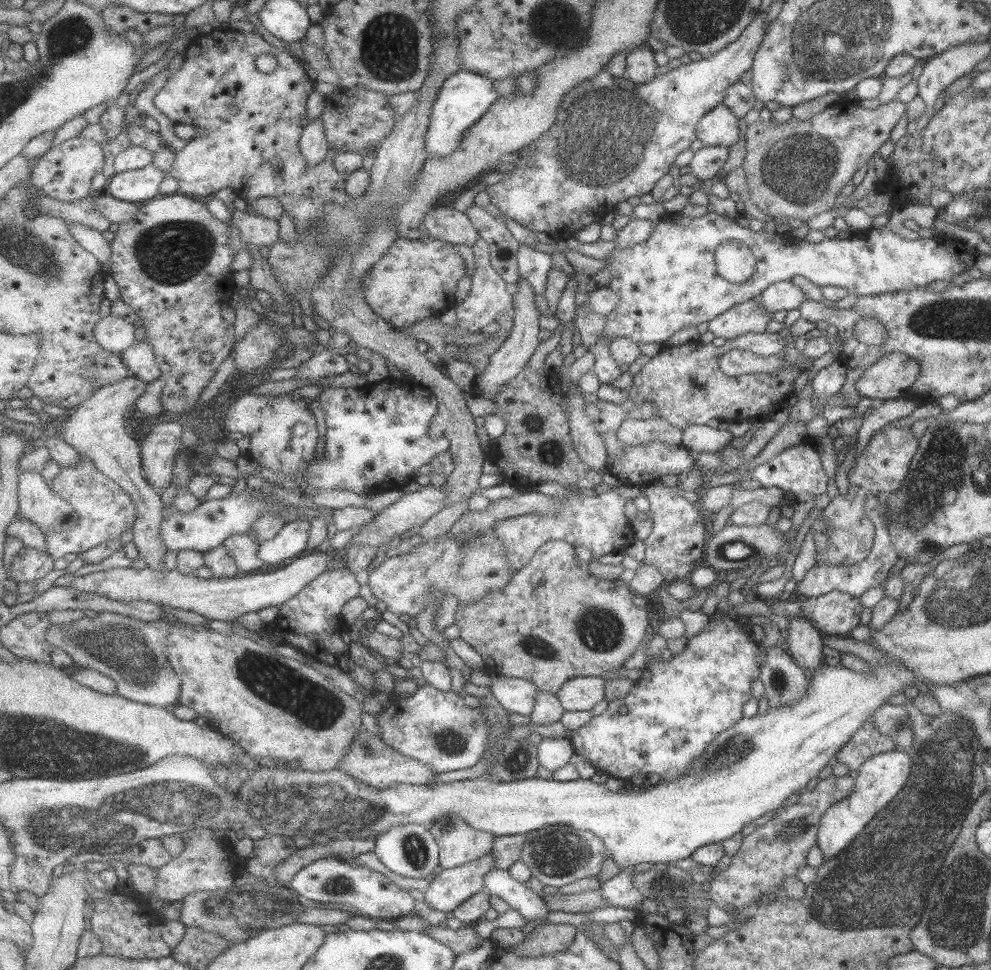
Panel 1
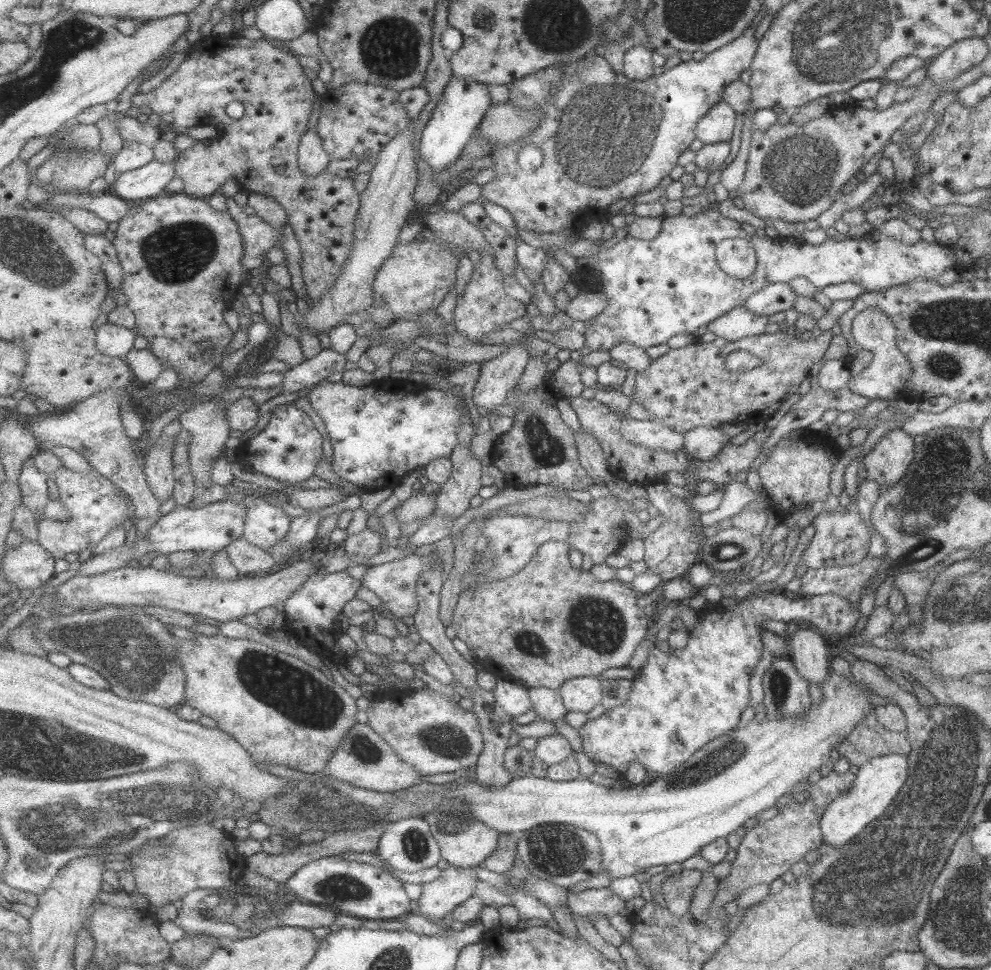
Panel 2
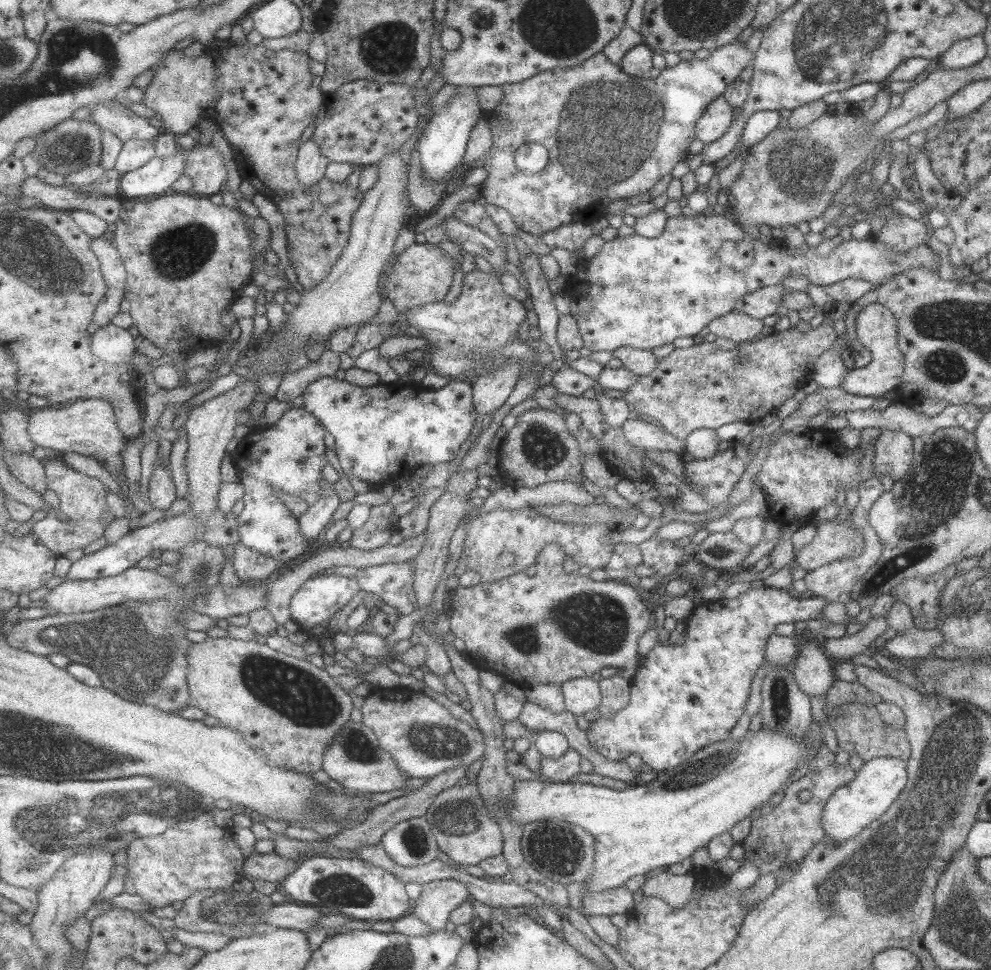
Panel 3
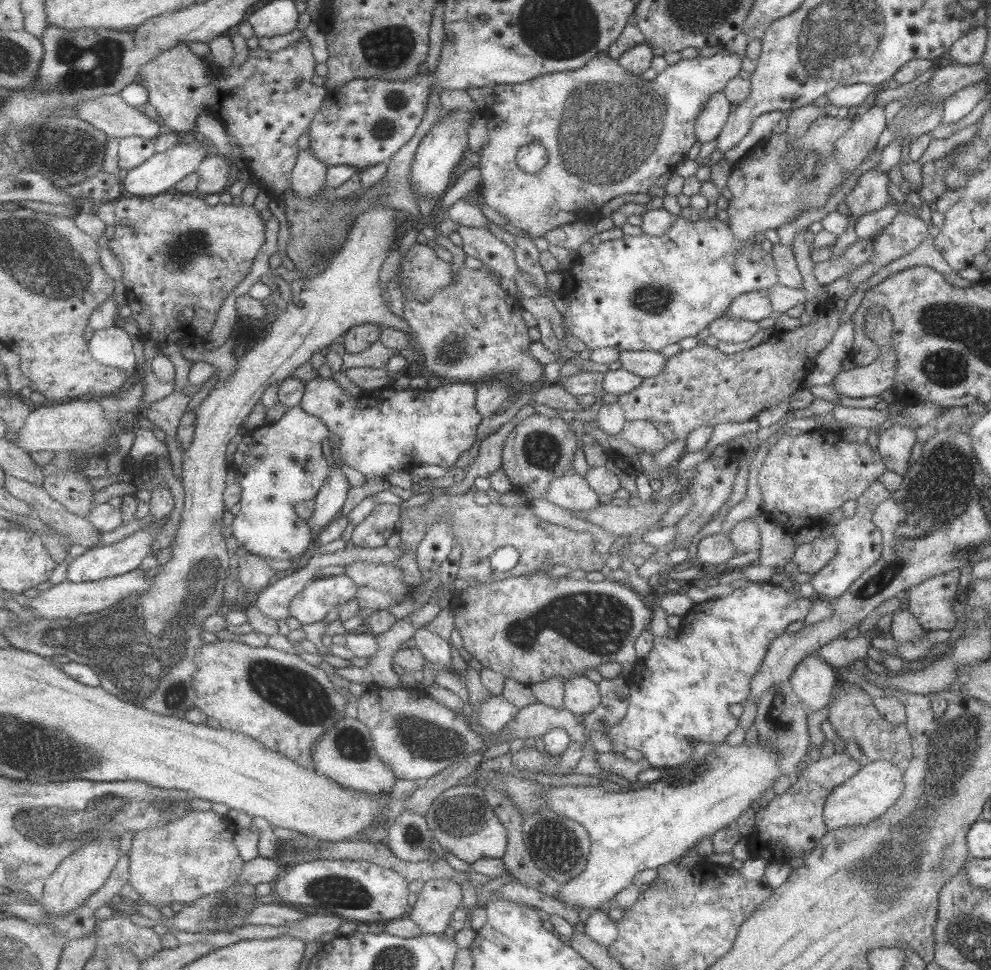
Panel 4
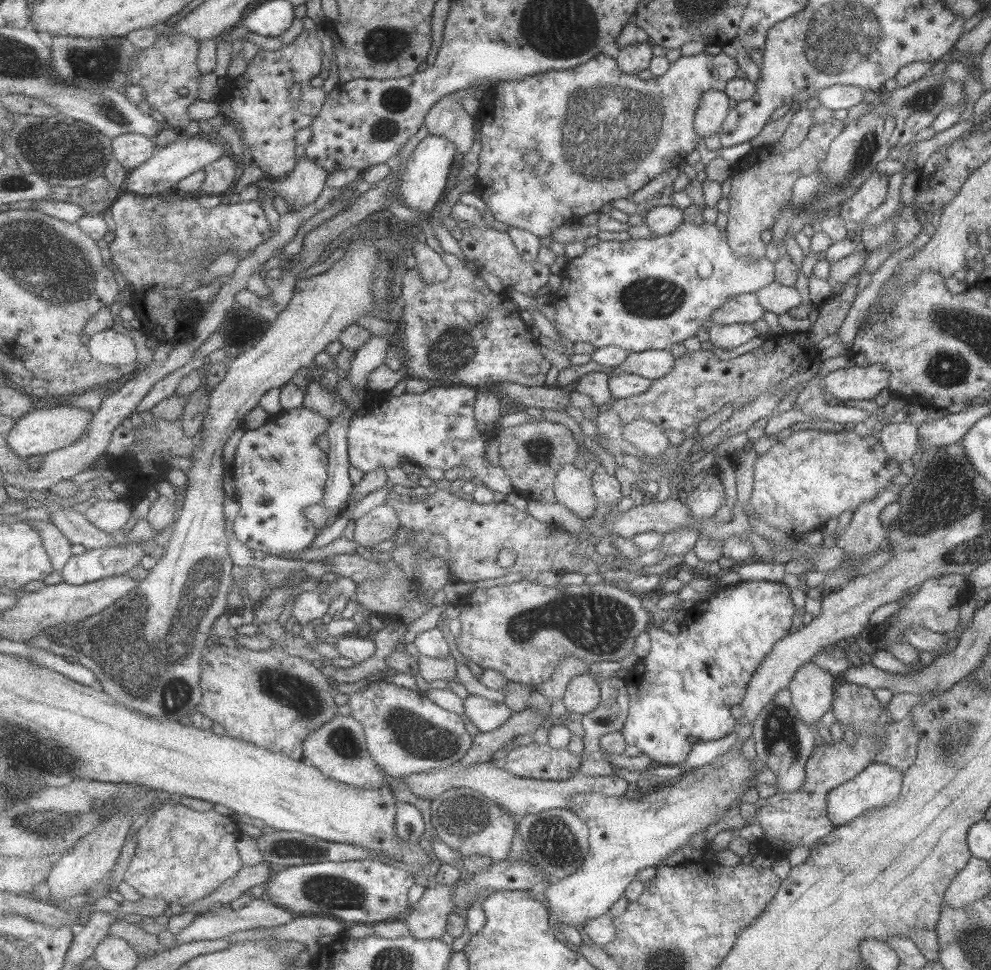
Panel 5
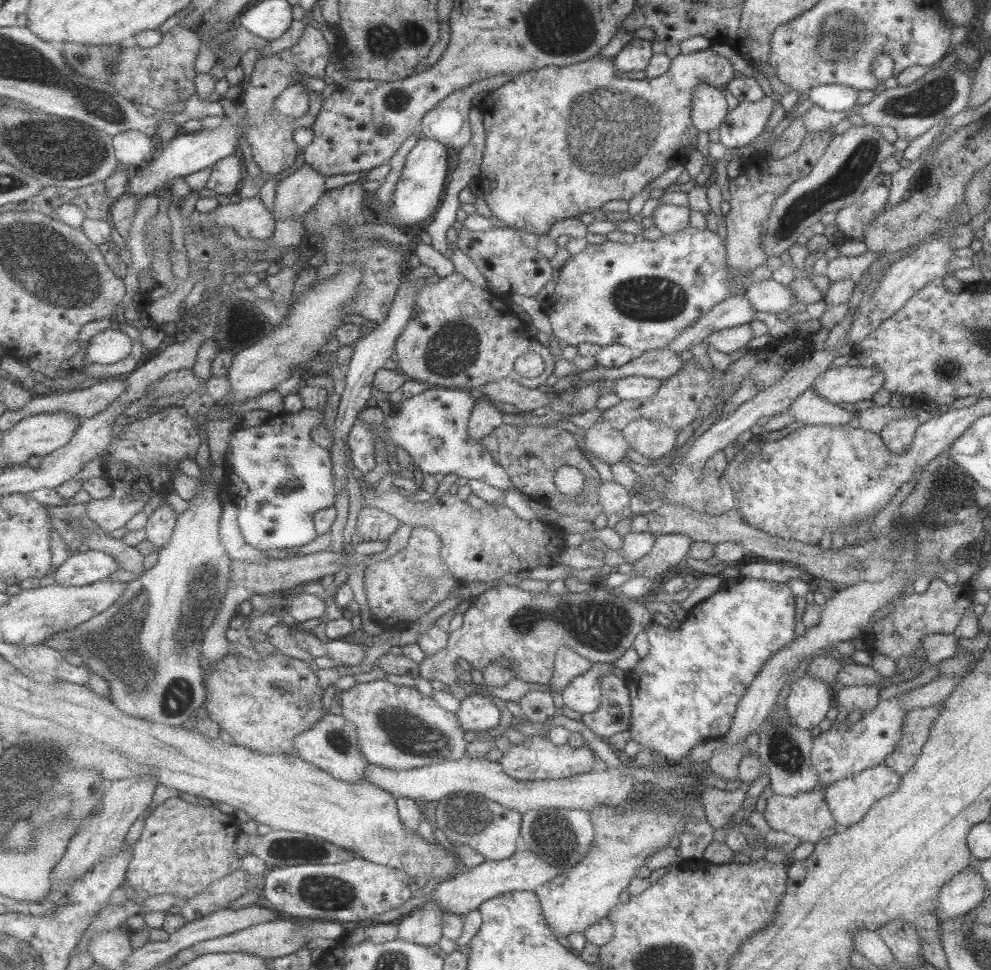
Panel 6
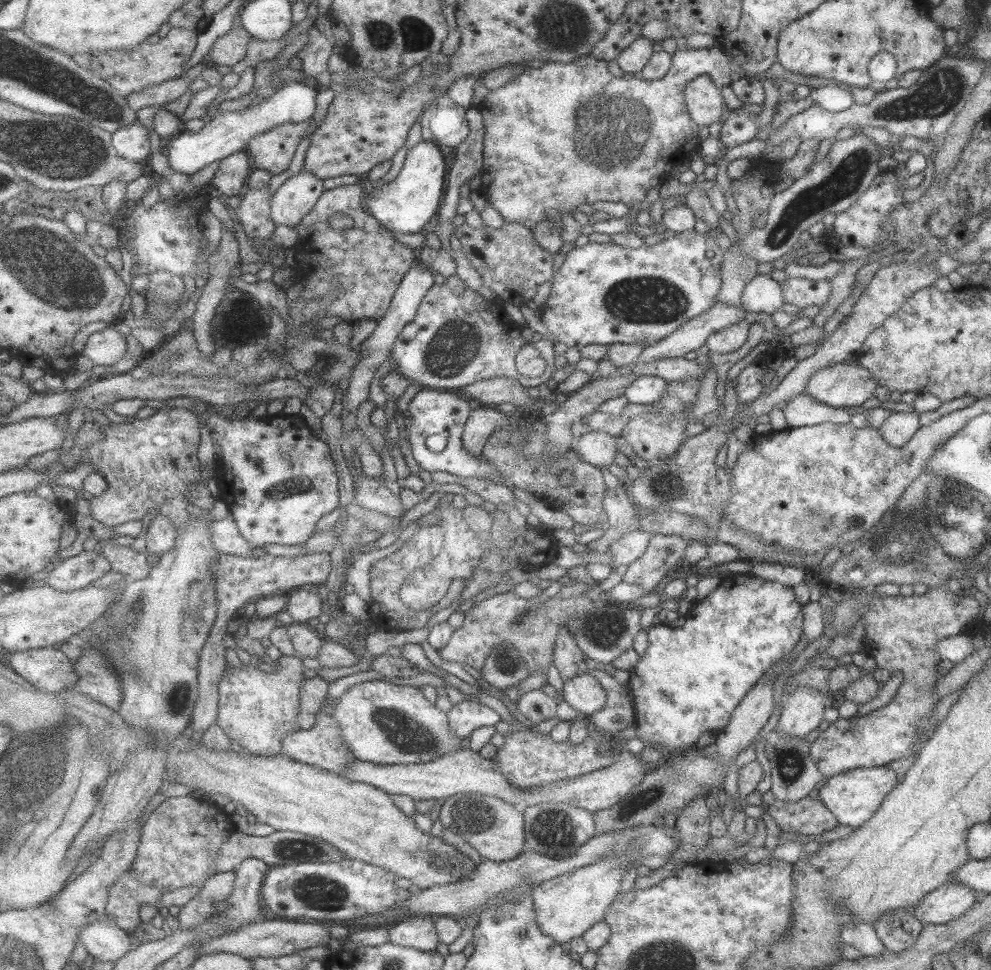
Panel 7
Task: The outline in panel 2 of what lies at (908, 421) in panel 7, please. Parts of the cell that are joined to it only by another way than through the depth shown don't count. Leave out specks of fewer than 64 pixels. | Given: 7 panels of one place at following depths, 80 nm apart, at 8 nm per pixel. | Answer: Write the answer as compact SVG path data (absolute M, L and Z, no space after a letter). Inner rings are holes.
M899 428L888 431L862 458L866 480L889 489L906 474L914 454L911 435Z

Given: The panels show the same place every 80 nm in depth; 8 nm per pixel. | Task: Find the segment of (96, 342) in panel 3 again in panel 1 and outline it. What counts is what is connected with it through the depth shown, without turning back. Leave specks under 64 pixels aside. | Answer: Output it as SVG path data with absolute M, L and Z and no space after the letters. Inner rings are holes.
M109 314L97 324L94 332L105 350L122 354L127 347L135 344L135 326L125 319L119 315Z

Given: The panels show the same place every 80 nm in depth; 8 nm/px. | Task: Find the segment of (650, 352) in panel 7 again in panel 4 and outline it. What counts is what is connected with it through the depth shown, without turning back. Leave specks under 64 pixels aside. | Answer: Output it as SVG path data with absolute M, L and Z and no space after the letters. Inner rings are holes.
M763 289L740 294L731 301L722 316L758 322L762 318L770 316L772 311L768 290Z

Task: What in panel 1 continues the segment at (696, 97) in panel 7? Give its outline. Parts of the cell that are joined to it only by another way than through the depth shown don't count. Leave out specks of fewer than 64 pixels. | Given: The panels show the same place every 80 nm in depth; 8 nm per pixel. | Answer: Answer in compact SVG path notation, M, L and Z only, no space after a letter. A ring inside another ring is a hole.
M720 103L698 121L695 134L704 146L730 147L742 137L742 129L739 120Z

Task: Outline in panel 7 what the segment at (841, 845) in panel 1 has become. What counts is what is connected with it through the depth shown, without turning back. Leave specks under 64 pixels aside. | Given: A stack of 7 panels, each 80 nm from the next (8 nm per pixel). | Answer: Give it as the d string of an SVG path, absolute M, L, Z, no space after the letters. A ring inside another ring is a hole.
M888 766L854 768L824 780L824 785L815 792L815 795L821 804L827 808L827 811L837 819L838 824L845 824L845 826L854 829L856 826L863 824L881 806L881 800L884 800L886 794L897 783L896 772Z

